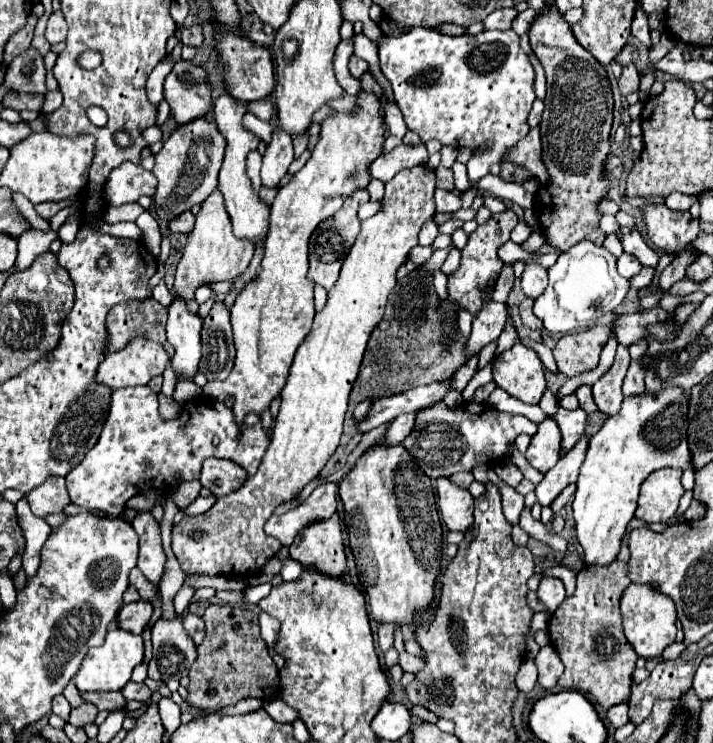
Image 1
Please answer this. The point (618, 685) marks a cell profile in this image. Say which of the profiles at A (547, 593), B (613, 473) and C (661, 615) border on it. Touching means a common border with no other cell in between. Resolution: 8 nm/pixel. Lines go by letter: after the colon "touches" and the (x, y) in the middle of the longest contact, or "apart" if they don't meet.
A: touches (558, 605)
B: touches (601, 566)
C: touches (621, 622)

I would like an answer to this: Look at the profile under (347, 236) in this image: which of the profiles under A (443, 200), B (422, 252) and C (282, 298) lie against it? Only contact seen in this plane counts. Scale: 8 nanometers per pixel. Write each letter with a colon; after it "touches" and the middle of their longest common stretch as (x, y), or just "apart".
A: apart
B: apart
C: touches (316, 227)

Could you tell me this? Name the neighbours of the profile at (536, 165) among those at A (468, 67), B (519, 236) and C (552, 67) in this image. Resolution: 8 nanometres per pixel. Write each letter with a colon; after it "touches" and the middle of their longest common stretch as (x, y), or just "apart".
A: touches (516, 145)
B: apart
C: touches (542, 158)

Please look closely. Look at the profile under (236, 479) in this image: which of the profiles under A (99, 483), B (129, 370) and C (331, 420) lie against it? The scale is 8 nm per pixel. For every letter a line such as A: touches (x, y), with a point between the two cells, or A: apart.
A: touches (225, 459)
B: apart
C: touches (234, 491)

